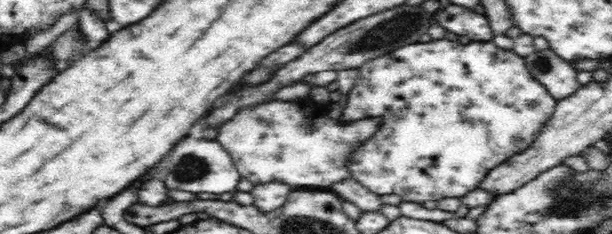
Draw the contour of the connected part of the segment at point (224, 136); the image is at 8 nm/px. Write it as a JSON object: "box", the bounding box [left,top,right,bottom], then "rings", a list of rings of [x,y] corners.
{"box":[217,96,380,190],"rings":[[[308,96],[300,99],[299,102],[265,102],[259,106],[253,106],[253,108],[239,110],[231,118],[231,122],[225,122],[223,128],[217,130],[219,132],[217,141],[230,154],[237,170],[241,172],[241,176],[245,176],[249,182],[253,182],[253,185],[281,182],[295,188],[315,190],[331,190],[334,184],[352,178],[348,171],[347,160],[350,160],[351,152],[355,152],[355,148],[359,147],[359,144],[363,144],[375,134],[380,120],[367,118],[347,123],[341,118],[339,118],[339,122],[335,122],[331,118],[331,124],[327,124],[329,108],[323,106],[323,124],[317,122],[313,116],[313,126],[309,128],[309,126],[305,126],[305,118],[307,118],[303,112],[305,106],[309,106],[313,110],[317,103],[314,104]]]}

